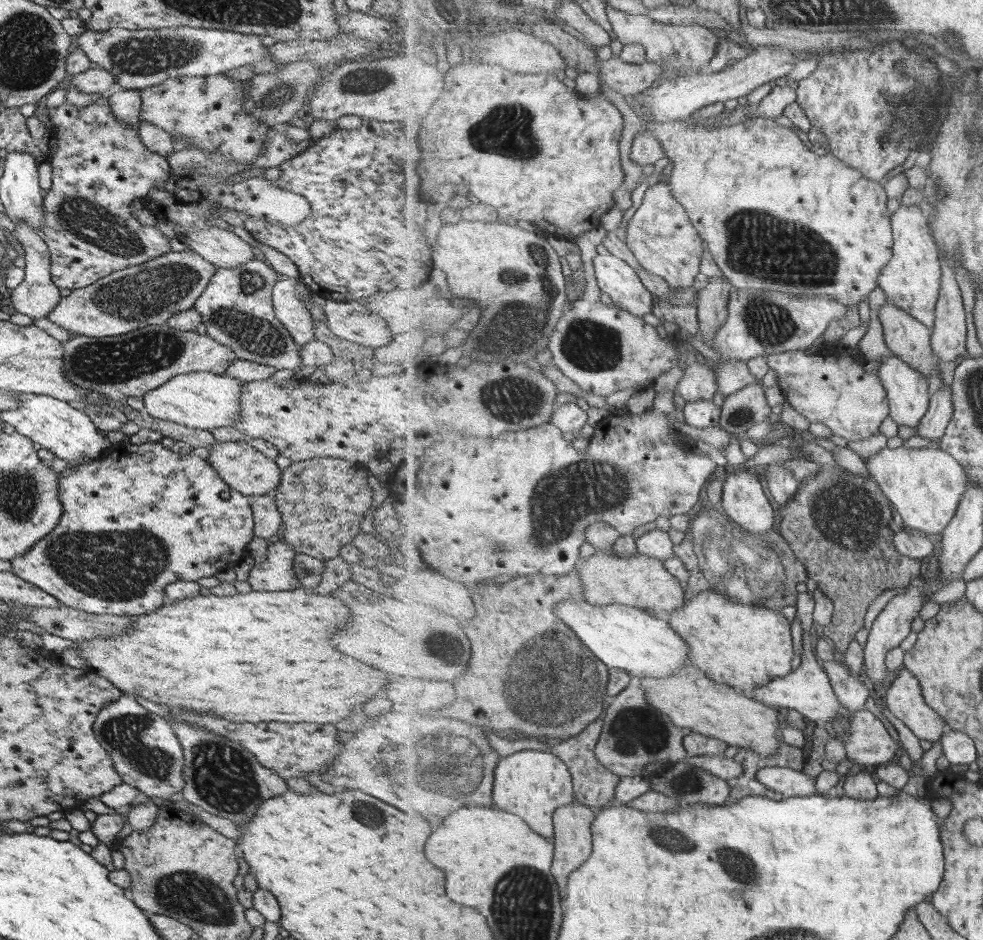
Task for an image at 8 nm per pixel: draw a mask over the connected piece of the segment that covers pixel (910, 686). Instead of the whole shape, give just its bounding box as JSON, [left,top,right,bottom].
[883,667,949,743]

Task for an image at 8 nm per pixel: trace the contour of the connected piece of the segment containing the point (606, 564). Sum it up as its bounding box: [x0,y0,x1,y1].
[578,553,685,613]

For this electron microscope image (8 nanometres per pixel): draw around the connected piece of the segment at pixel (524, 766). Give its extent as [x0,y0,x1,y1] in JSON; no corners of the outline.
[493,750,577,840]

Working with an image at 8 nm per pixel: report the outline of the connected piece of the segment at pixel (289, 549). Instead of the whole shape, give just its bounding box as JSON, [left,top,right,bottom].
[246,540,301,592]

